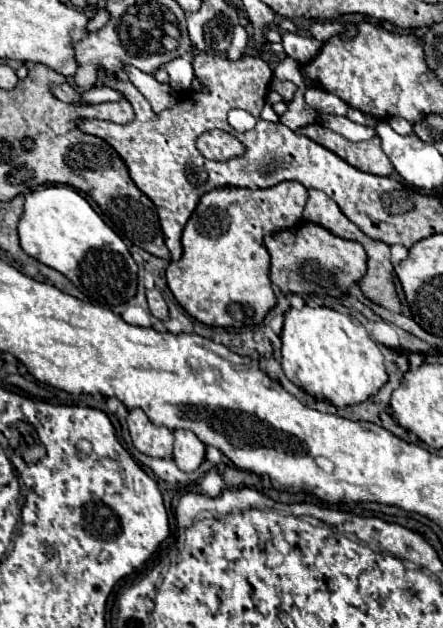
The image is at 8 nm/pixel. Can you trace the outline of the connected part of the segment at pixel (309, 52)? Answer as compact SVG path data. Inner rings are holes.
M284 33L282 45L286 55L296 59L300 65L306 65L306 61L312 61L318 55L318 49L322 47L322 43L316 41L314 37L304 37L296 33Z

